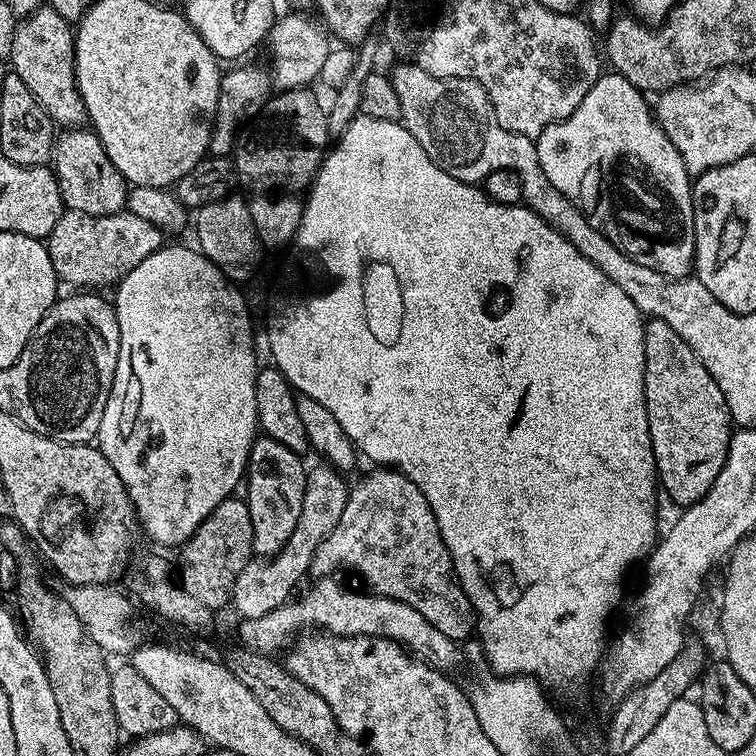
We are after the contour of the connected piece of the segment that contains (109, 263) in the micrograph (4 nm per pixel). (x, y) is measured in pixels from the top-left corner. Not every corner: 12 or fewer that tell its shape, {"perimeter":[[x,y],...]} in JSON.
{"perimeter":[[65,210],[46,243],[57,281],[119,282],[165,247],[127,210]]}

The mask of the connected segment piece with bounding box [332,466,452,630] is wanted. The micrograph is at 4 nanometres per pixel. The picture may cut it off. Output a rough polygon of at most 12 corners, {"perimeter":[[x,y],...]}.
{"perimeter":[[376,466],[334,528],[347,571],[444,628],[452,555],[418,486]]}

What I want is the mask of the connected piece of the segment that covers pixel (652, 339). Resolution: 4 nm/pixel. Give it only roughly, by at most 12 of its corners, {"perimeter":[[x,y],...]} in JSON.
{"perimeter":[[644,326],[644,397],[661,489],[714,486],[734,431],[678,330]]}

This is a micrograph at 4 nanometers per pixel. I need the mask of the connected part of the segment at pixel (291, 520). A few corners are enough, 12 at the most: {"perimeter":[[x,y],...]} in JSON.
{"perimeter":[[261,435],[248,455],[252,550],[271,558],[298,526],[309,469]]}

